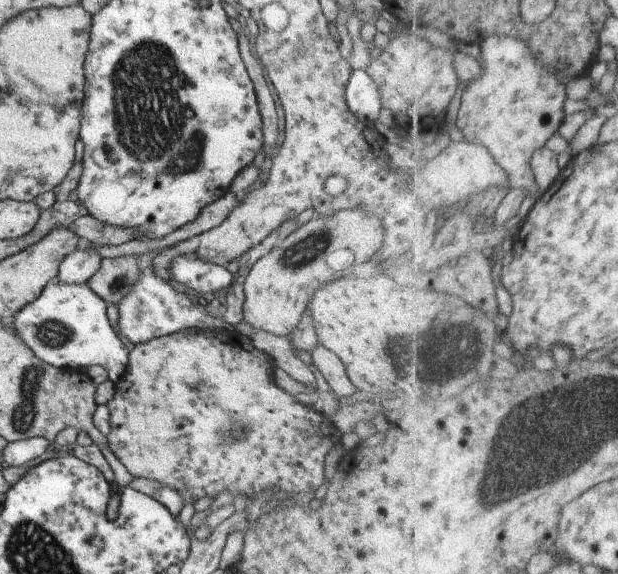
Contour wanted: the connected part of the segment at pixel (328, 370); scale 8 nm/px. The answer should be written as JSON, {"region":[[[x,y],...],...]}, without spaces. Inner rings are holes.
{"region":[[[318,343],[315,350],[311,352],[311,356],[317,370],[323,374],[323,378],[333,388],[333,392],[336,392],[338,399],[346,399],[355,394],[355,390],[358,388],[351,382],[346,368],[337,354]]]}

